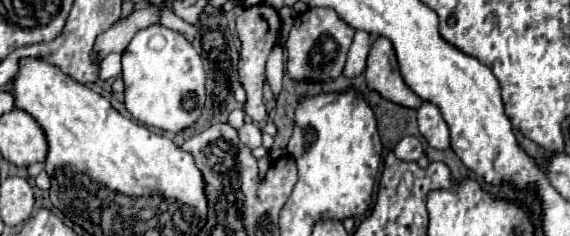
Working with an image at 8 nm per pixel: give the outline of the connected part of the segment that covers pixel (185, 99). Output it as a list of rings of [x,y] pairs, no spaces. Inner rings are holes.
[[[163,25],[141,29],[121,55],[125,107],[143,125],[163,131],[181,131],[191,127],[205,105],[205,69],[199,53],[177,31]]]

